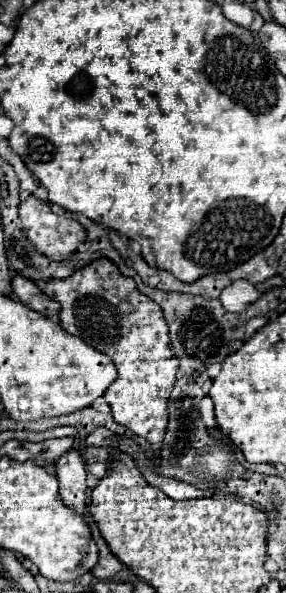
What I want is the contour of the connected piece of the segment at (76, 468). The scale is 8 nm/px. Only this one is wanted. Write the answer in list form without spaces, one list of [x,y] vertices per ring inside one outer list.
[[[71,448],[55,462],[55,468],[61,498],[69,508],[83,514],[87,508],[87,482],[85,482],[85,464],[79,452]]]

